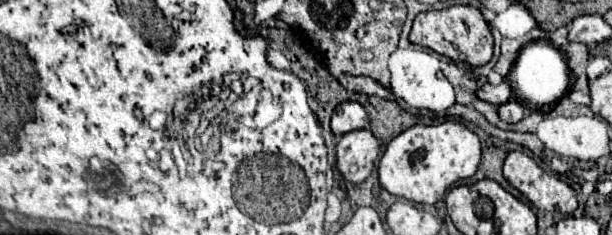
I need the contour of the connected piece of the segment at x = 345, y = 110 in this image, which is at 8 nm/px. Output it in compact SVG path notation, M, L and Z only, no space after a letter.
M355 100L341 102L331 116L331 130L335 136L343 136L351 130L361 130L367 126L369 126L369 116L365 108Z

